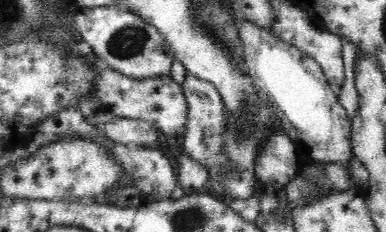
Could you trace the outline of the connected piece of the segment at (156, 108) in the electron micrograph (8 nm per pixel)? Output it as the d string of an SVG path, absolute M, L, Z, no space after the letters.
M95 55L88 56L88 65L98 65L94 91L96 91L96 97L102 102L101 111L119 117L144 120L154 125L160 134L168 137L170 142L172 138L184 133L188 112L187 100L182 86L174 82L170 75L138 80L124 76L108 65L103 65Z

